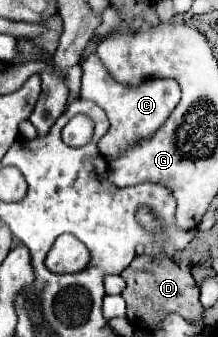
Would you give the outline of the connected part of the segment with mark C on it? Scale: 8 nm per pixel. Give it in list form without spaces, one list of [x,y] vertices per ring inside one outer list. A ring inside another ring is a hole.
[[[96,53],[88,55],[82,65],[82,89],[80,97],[94,101],[98,107],[102,107],[110,119],[108,133],[100,139],[98,149],[100,153],[110,161],[118,159],[122,153],[126,153],[134,143],[150,139],[160,125],[170,117],[174,107],[180,101],[180,85],[174,79],[148,79],[140,85],[122,85],[118,83],[108,69],[102,65]]]

